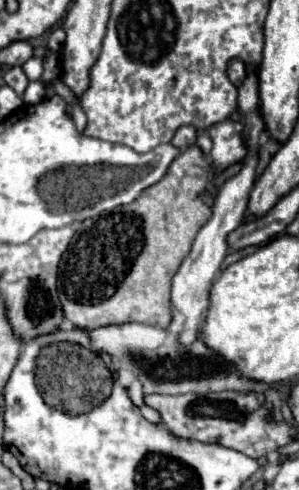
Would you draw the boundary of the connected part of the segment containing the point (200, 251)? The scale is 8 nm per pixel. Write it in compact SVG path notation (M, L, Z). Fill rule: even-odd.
M248 68L246 82L238 88L238 92L240 92L238 94L238 104L240 104L242 114L246 116L246 120L244 120L244 124L246 124L244 138L246 138L246 146L248 146L248 156L244 158L244 168L240 170L240 174L226 180L222 184L222 188L218 190L216 200L214 200L214 208L212 208L212 218L198 232L190 254L184 258L180 270L174 276L174 282L172 282L172 306L180 314L184 314L184 328L180 332L180 342L182 344L190 344L198 336L202 316L204 316L204 312L208 310L208 304L210 304L208 296L210 296L210 290L212 290L214 276L216 276L216 272L220 272L222 260L228 254L228 242L226 242L228 234L234 232L242 224L244 210L246 210L246 204L248 204L248 196L250 196L250 190L252 190L252 184L254 184L254 168L256 168L256 162L258 162L258 132L262 128L262 120L260 120L260 116L256 112L256 106L258 106L258 78L252 72L252 68Z

